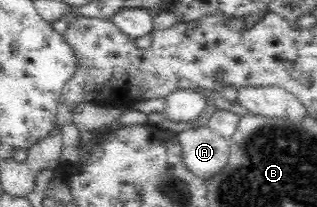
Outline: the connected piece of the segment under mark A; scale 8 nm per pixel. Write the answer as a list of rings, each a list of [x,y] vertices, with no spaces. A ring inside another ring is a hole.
[[[210,127],[185,128],[177,135],[183,162],[198,178],[207,180],[218,174],[219,169],[228,162],[229,139],[222,138]]]

